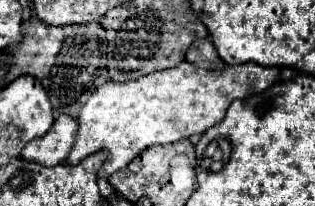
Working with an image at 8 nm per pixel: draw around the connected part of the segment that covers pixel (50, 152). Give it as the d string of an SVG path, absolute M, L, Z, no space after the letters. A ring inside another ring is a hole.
M59 116L55 120L53 128L45 136L31 140L31 144L27 144L27 148L23 148L21 158L49 166L49 168L57 166L57 164L65 162L67 154L71 152L75 132L77 132L75 118Z

